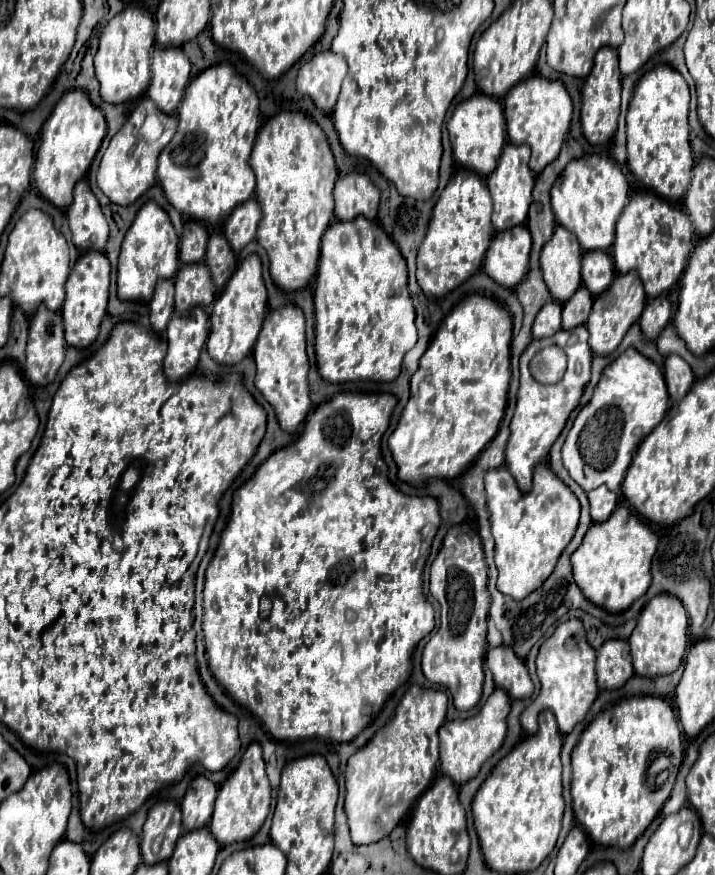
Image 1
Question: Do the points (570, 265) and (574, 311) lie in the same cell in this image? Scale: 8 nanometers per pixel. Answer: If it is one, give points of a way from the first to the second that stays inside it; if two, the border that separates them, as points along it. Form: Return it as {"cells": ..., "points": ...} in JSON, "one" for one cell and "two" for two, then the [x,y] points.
{"cells":"two","points":[[562,305],[582,285]]}

